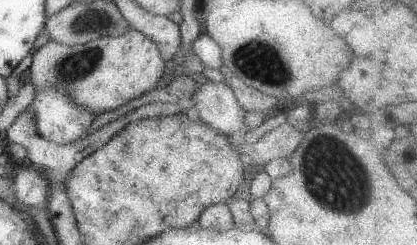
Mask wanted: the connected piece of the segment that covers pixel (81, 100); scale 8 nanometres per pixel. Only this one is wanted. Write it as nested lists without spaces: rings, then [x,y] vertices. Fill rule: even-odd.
[[[129,28],[118,37],[100,37],[83,45],[68,46],[48,40],[34,49],[29,74],[24,80],[31,82],[34,90],[46,86],[64,91],[72,103],[95,118],[98,114],[114,110],[118,106],[126,104],[128,100],[156,87],[163,72],[163,63],[156,43],[146,38],[141,32]]]

